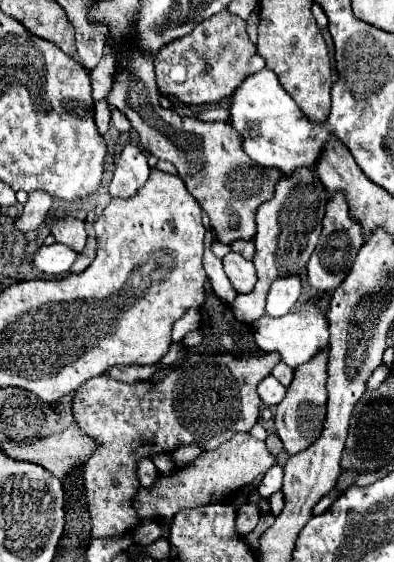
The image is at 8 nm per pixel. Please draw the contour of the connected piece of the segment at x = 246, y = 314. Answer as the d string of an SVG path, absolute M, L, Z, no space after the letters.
M309 168L309 170L297 170L297 174L283 176L275 186L275 196L259 206L257 234L255 234L257 252L253 258L253 264L257 268L257 284L253 292L239 294L235 298L233 314L237 320L245 320L249 324L259 316L263 316L265 298L271 282L279 276L301 274L301 270L307 266L309 256L313 254L321 234L321 220L325 214L327 198L329 198L327 190L325 186L321 186L317 170Z

